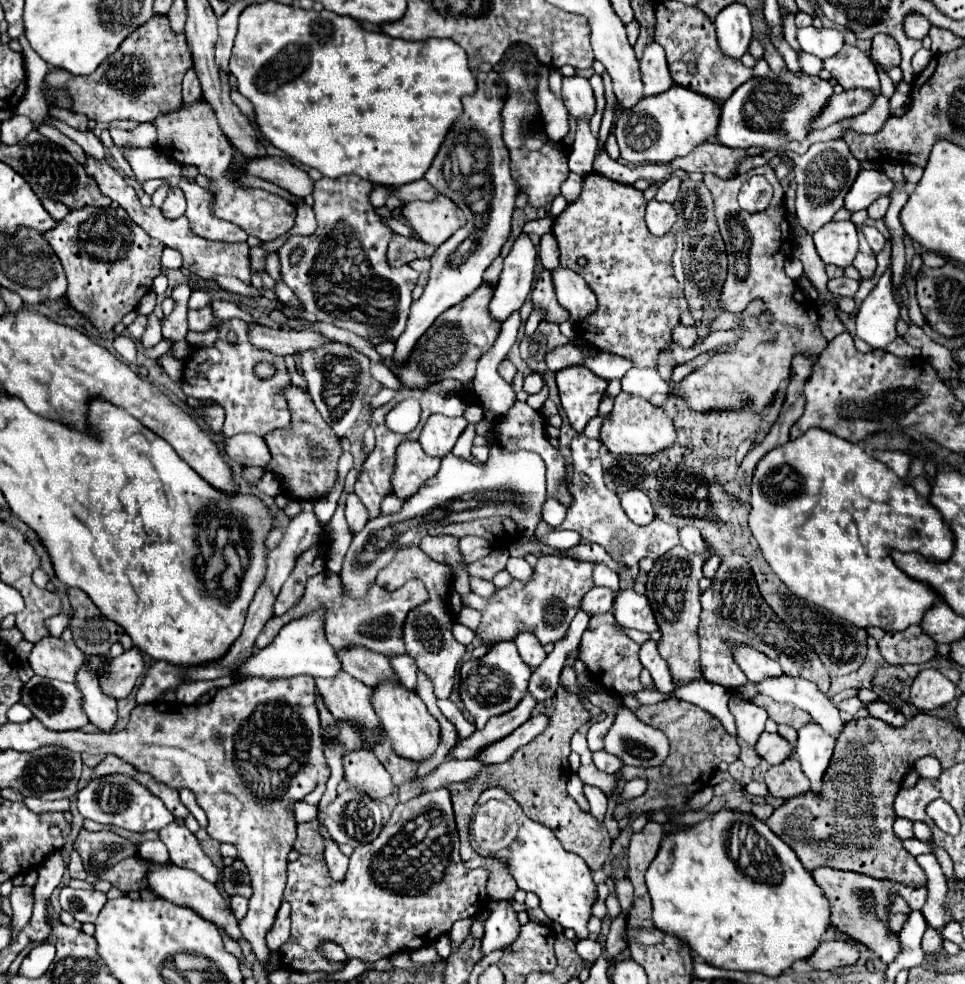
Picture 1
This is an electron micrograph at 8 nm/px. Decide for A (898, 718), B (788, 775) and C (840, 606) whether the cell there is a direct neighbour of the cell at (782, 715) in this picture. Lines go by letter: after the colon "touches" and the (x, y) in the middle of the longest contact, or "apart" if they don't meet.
A: apart
B: apart
C: apart

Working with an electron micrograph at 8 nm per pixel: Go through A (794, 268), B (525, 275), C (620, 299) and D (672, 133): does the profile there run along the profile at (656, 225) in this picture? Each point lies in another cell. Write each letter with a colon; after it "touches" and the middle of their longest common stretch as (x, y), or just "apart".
A: apart
B: apart
C: touches (649, 228)
D: apart

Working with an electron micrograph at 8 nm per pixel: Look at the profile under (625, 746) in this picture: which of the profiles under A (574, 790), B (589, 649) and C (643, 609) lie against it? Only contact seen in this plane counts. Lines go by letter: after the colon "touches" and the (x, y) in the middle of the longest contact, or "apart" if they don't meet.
A: apart
B: touches (628, 708)
C: apart

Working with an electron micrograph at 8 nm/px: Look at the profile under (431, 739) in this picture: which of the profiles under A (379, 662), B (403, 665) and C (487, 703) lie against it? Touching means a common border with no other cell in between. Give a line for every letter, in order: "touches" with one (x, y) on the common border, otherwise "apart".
A: touches (383, 680)
B: touches (405, 686)
C: apart

